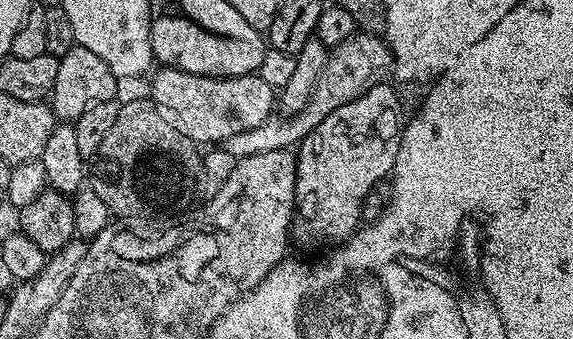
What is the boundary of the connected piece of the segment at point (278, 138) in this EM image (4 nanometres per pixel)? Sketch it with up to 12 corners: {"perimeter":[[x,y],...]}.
{"perimeter":[[380,34],[330,50],[308,105],[225,140],[236,160],[296,148],[339,105],[386,82]]}

